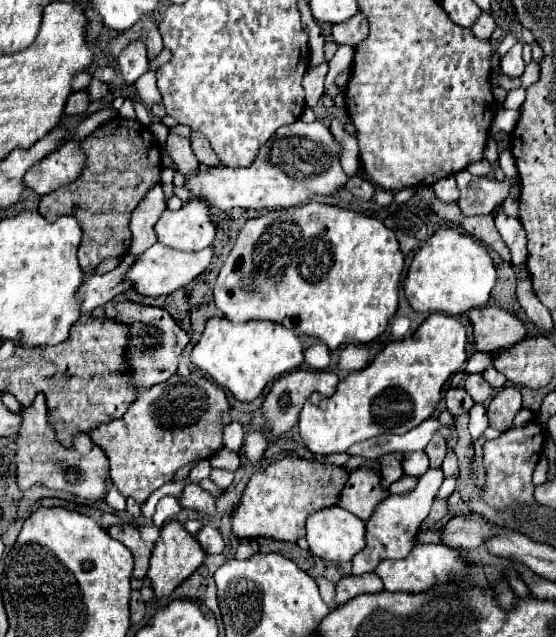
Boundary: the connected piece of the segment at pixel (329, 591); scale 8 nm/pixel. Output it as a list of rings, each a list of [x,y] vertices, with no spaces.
[[[317,575],[315,581],[317,581],[317,585],[319,585],[319,591],[321,591],[323,601],[325,601],[331,609],[335,609],[335,607],[337,607],[337,603],[335,603],[335,585],[333,585],[331,581],[327,581],[323,575]]]

